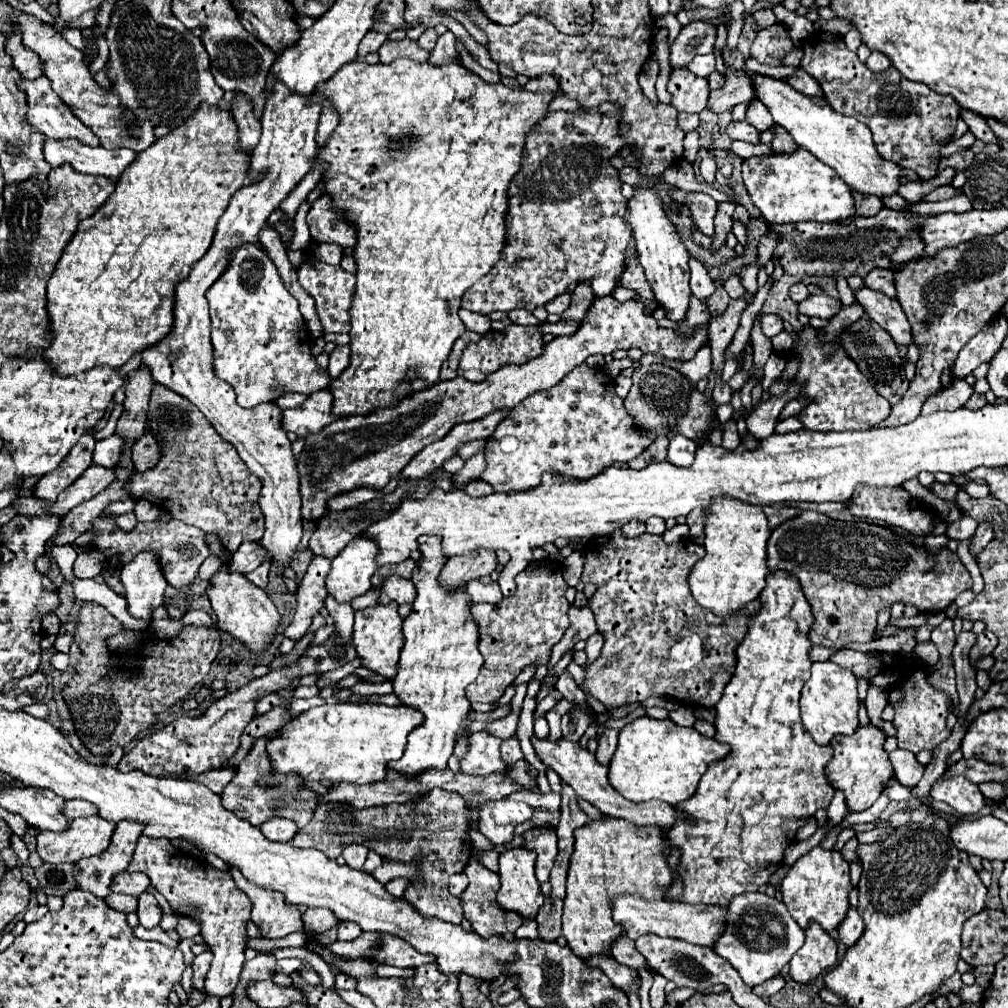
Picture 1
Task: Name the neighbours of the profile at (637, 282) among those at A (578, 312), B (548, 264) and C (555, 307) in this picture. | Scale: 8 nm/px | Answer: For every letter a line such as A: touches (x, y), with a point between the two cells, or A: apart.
A: apart
B: touches (619, 277)
C: apart

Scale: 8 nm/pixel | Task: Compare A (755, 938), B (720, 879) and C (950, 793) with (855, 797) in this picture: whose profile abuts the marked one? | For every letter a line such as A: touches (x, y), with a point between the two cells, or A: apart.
A: apart
B: touches (826, 765)
C: apart

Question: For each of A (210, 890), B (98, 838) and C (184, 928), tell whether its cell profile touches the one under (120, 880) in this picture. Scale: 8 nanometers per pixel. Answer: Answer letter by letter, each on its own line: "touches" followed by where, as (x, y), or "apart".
A: touches (140, 872)
B: apart
C: apart

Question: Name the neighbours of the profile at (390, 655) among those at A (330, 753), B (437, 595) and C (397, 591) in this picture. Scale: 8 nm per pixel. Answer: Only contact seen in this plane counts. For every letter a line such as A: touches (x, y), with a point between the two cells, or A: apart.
A: apart
B: touches (401, 649)
C: touches (389, 604)

